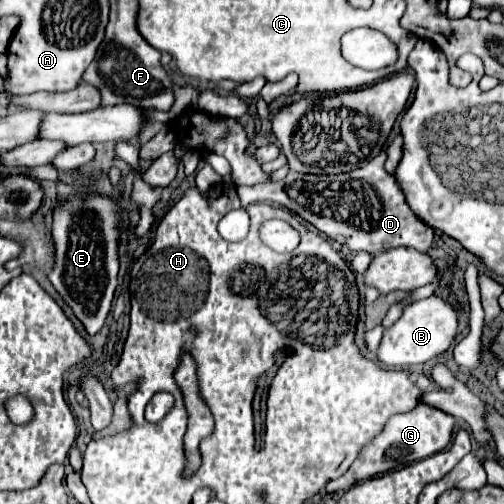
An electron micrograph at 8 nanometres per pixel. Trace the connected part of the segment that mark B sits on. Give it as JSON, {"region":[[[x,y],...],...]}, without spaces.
{"region":[[[439,295],[415,301],[405,307],[399,321],[395,321],[389,329],[385,329],[381,345],[377,349],[377,357],[387,367],[411,367],[429,363],[431,359],[441,357],[453,345],[457,337],[457,327],[459,315],[449,301],[441,299]]]}

